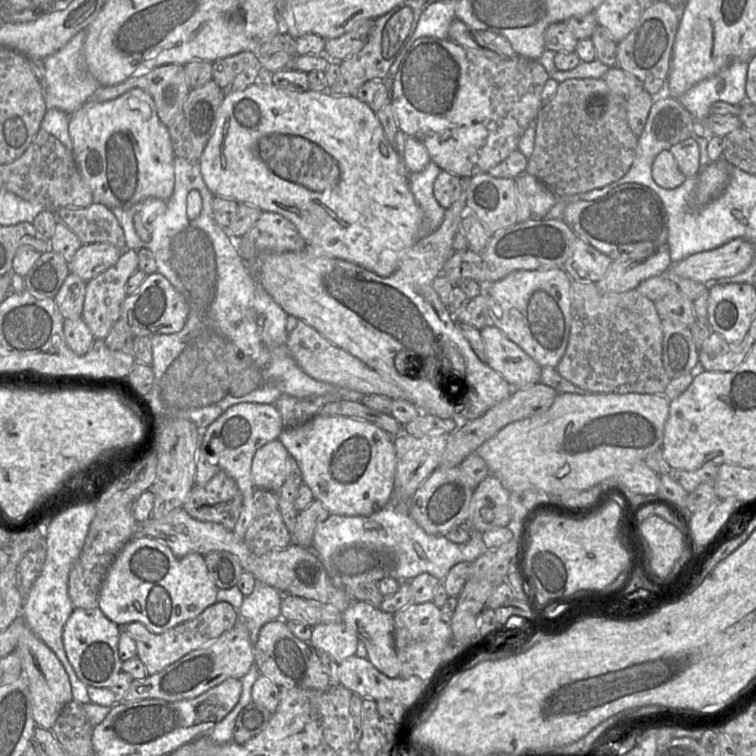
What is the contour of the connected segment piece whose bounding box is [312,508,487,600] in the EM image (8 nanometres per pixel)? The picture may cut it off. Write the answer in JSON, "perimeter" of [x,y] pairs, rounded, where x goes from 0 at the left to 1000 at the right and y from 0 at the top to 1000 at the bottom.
{"perimeter":[[[507,672],[488,683],[454,683],[437,680],[415,702],[413,728],[427,746],[438,770],[452,779],[463,791],[472,776],[499,772],[504,766],[517,763],[529,770],[541,770],[550,762],[566,758],[581,767],[587,767],[595,753],[610,743],[627,743],[642,726],[636,704],[623,697],[622,714],[615,720],[604,720],[589,709],[562,704],[541,680],[530,680],[515,672]]]}

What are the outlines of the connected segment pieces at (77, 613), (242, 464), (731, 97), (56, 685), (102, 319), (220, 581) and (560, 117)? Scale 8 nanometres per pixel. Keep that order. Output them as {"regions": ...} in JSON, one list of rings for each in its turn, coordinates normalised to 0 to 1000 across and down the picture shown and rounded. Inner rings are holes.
{"regions":[[[[98,804],[87,821],[82,847],[89,870],[101,894],[115,909],[147,910],[160,888],[156,852],[161,831],[130,804]]],[[[320,533],[302,540],[274,566],[266,570],[266,587],[287,604],[287,615],[313,640],[320,657],[320,672],[308,705],[321,713],[337,681],[335,652],[339,647],[332,615],[337,598],[351,587],[366,582],[376,569],[372,550],[361,534]]],[[[970,82],[907,120],[897,132],[925,163],[933,163],[944,135],[981,139],[987,134],[989,82]]],[[[36,828],[20,860],[28,872],[28,894],[38,909],[48,960],[67,964],[83,935],[97,925],[89,890],[73,864]]],[[[165,329],[152,351],[114,374],[107,421],[118,433],[126,448],[138,450],[149,430],[159,422],[160,405],[168,393],[167,376],[172,365],[183,357],[183,347],[181,332]]],[[[282,729],[270,735],[274,754],[288,779],[311,775],[323,757],[313,735],[299,729]]],[[[755,103],[741,108],[731,128],[725,134],[721,134],[706,159],[706,197],[702,206],[698,208],[694,229],[708,233],[712,238],[726,247],[737,259],[778,254],[784,250],[796,249],[823,235],[832,226],[837,216],[844,187],[844,181],[835,173],[829,163],[828,131],[828,128],[810,122],[796,103]]]]}

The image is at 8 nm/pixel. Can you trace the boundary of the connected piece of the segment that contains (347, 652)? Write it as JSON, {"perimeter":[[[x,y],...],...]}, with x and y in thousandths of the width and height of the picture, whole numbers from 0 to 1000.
{"perimeter":[[[454,823],[421,825],[413,829],[409,851],[419,862],[429,862],[450,877],[470,866],[474,843]]]}

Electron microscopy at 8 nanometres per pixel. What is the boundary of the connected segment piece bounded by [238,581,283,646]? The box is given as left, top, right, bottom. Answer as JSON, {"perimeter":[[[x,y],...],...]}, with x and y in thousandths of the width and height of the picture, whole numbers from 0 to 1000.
{"perimeter":[[[339,769],[335,783],[321,792],[316,820],[327,828],[335,854],[345,829],[372,817],[373,787],[366,779]]]}

